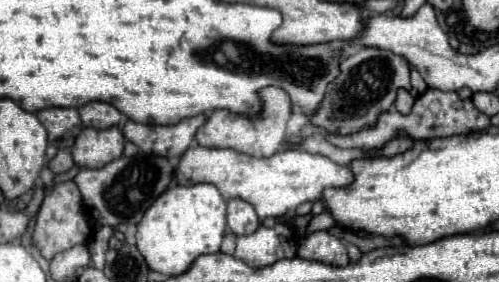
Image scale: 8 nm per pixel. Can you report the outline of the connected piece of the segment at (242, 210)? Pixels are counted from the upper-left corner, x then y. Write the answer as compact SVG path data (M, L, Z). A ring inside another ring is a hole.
M229 200L227 202L227 226L237 234L251 234L259 228L259 218L253 206L245 200Z

